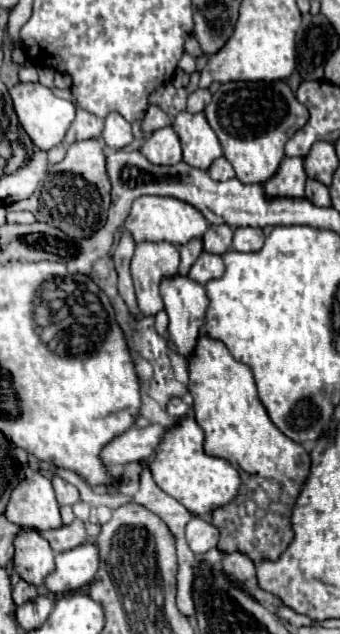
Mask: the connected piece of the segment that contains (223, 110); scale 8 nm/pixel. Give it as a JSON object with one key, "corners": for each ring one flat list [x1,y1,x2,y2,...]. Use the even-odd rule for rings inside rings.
{"corners":[[286,81,224,83,212,95,204,115,222,143,224,157,244,185,264,185,278,171,278,165,284,161,286,141,302,129,310,117,308,109,296,101]]}

